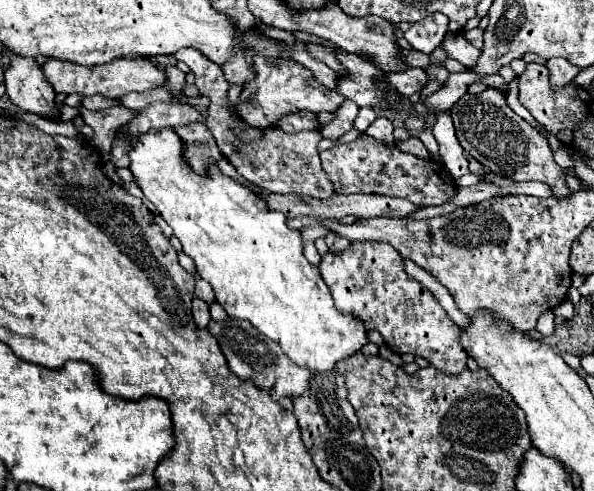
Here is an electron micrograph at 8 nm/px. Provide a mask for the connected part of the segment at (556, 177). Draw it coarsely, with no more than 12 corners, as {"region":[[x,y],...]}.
{"region":[[502,92],[452,106],[458,142],[494,174],[570,194],[548,140]]}

